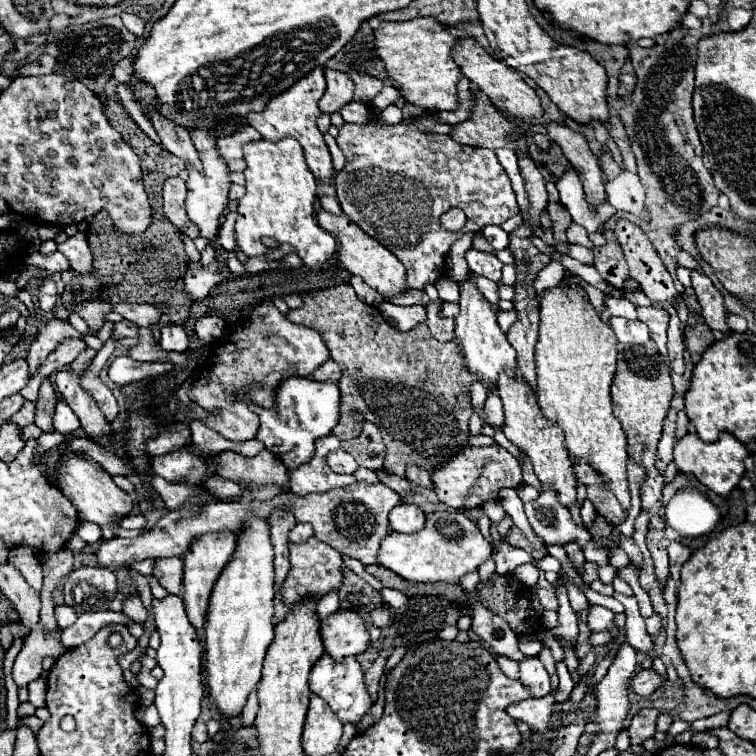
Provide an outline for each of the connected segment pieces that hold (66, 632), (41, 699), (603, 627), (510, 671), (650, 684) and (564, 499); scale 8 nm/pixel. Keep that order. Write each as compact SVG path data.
M105 611L105 613L79 615L77 621L71 627L61 629L61 641L67 649L73 649L75 645L85 643L93 633L97 633L103 625L109 625L109 623L133 625L135 621L129 615L125 615L123 611Z
M37 679L27 685L29 689L29 703L35 707L45 707L45 689L47 689L47 679Z
M593 605L591 607L591 613L587 617L587 625L591 631L599 631L599 633L607 633L613 629L613 617L615 613L607 607L599 607L599 605Z
M499 655L499 657L497 657L497 663L499 663L499 667L505 671L505 675L509 675L509 677L519 677L519 667L517 667L517 663L515 663L513 659Z
M645 669L645 671L639 671L635 677L633 677L633 683L631 683L631 689L637 693L637 695L651 695L653 689L661 683L661 675L655 671L655 669Z
M501 375L497 381L497 393L505 407L505 425L503 425L505 437L513 445L517 445L521 451L525 451L525 455L533 463L533 471L535 471L537 479L543 485L551 485L555 489L561 505L565 505L567 509L571 505L577 505L577 495L575 495L577 477L573 473L573 463L563 447L563 431L541 415L541 409L537 405L533 391L521 377L509 379L509 377Z

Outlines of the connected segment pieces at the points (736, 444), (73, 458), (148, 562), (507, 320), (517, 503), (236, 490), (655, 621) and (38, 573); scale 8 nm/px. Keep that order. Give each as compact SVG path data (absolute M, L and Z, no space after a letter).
M687 433L687 437L681 437L677 441L673 453L675 453L677 469L681 473L693 475L699 483L703 483L705 487L709 487L717 495L727 495L745 473L743 459L749 455L749 449L741 441L737 441L731 433L723 433L713 443L703 443L697 433Z
M65 449L63 453L63 465L59 467L59 487L63 493L67 493L67 499L71 499L79 511L81 521L91 521L99 525L103 539L113 539L115 531L121 527L121 519L125 519L135 503L133 499L121 491L111 475L99 467L89 455L77 455L71 449Z
M146 559L140 562L135 562L135 563L126 565L126 567L128 569L134 569L145 576L150 576L154 569L154 565L155 565L154 559Z
M511 309L511 311L497 311L497 321L499 321L499 327L503 331L507 331L517 321L517 311L515 309Z
M501 489L499 499L501 499L501 505L503 505L505 513L511 517L513 525L523 531L523 535L529 539L533 549L535 551L547 551L547 545L543 543L543 539L531 529L531 525L527 521L527 515L525 515L525 509L523 509L523 501L517 495L517 489Z
M213 475L213 477L209 477L207 483L205 483L205 487L207 487L209 493L213 493L215 497L223 497L223 499L243 495L243 489L241 489L235 481L229 481L229 479L221 477L221 475Z
M653 613L651 617L645 619L645 625L647 625L647 633L651 637L657 637L661 633L661 629L663 629L663 619L659 617L659 613Z
M19 547L9 553L9 563L21 571L21 575L25 577L29 587L33 587L37 593L41 593L43 571L41 571L41 561L39 561L37 553L33 553L29 547L25 547L25 549Z

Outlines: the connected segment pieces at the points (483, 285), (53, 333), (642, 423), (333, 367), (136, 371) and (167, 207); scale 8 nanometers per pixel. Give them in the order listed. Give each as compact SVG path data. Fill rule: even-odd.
M471 273L471 275L473 275L473 279L475 279L477 289L481 291L481 295L483 295L489 303L493 303L495 309L499 309L499 307L497 307L497 301L499 301L499 297L497 297L497 283L493 283L493 281L477 275L477 273Z
M53 319L49 321L37 335L35 343L29 349L27 355L27 363L29 363L29 375L33 377L37 373L37 369L43 365L43 361L47 359L47 355L67 337L81 337L81 333L77 333L67 321L61 319Z
M633 345L619 351L617 371L611 385L611 397L613 397L613 415L619 419L625 435L627 435L627 453L629 459L633 459L637 465L641 465L647 473L645 481L641 483L641 509L647 511L649 517L649 531L647 531L647 547L655 561L655 575L665 585L669 577L669 559L663 545L659 545L665 537L665 521L661 519L661 489L665 485L663 475L655 467L655 453L657 443L661 439L661 427L663 419L669 411L669 403L673 397L673 385L671 385L671 369L665 363L665 359L657 351L649 351L645 347Z
M327 359L321 367L315 369L313 373L313 379L315 381L331 381L331 383L337 383L341 377L341 369L339 365L333 361L333 359Z
M128 356L115 357L109 365L109 379L113 383L137 383L147 377L159 377L173 367L169 361L135 361Z
M171 177L163 185L163 213L179 229L189 223L185 211L185 181L181 177Z

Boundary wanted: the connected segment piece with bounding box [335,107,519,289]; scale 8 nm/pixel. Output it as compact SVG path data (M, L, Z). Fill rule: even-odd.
M369 107L365 123L343 123L337 135L337 143L347 157L345 167L335 175L341 209L355 225L383 243L383 247L387 247L405 265L409 289L423 289L427 283L435 283L435 279L445 273L445 255L461 233L481 231L481 227L488 224L501 225L519 213L511 179L499 163L495 151L459 145L457 141L451 141L449 135L423 131L419 129L419 119L421 117L409 117L397 125L387 125L381 119L381 109ZM451 207L459 207L467 215L465 229L459 233L449 233L439 225L439 217Z

